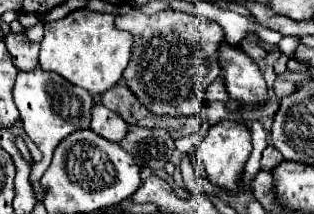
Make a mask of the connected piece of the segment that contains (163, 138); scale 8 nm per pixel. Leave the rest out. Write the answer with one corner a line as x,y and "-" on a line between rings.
129,125
127,135
119,141
119,145
129,155
133,155
139,167
151,169
163,169
175,149
175,141
171,139
171,135
167,135
167,131
135,125

